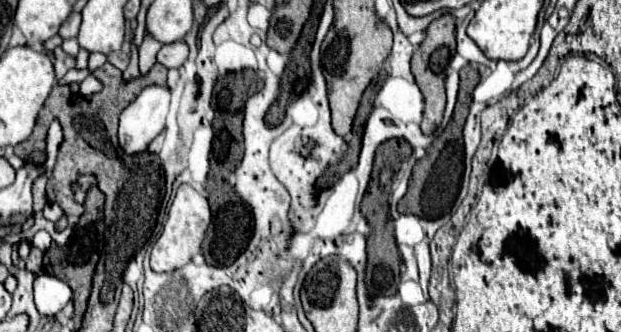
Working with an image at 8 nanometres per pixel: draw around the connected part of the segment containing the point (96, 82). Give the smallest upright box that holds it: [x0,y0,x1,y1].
[81,74,103,96]

